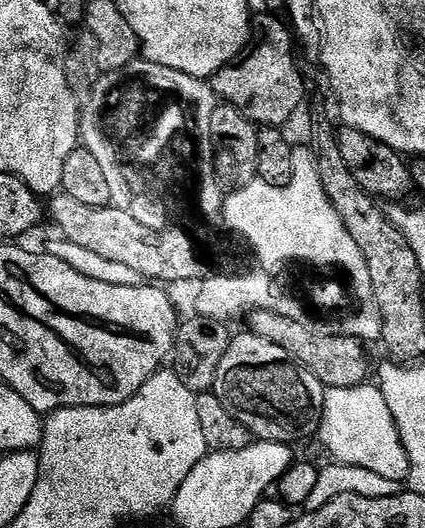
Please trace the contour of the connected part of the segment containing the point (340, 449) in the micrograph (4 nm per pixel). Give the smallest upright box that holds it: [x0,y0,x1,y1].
[319,383,409,483]

